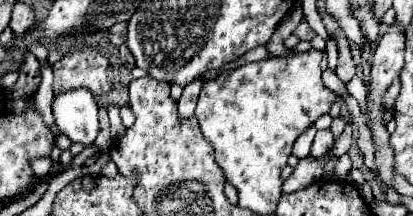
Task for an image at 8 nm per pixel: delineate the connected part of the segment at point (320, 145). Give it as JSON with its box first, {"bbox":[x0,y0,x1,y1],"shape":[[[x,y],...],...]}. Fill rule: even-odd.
{"bbox":[311,129,333,157],"shape":[[[323,129],[323,131],[317,131],[315,135],[315,141],[313,141],[313,147],[311,147],[311,155],[313,157],[321,157],[325,155],[331,147],[333,147],[333,133],[331,129]]]}

